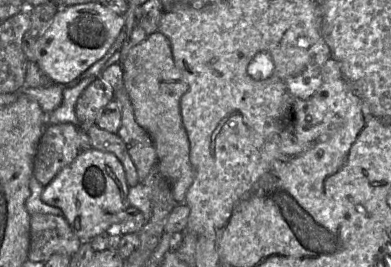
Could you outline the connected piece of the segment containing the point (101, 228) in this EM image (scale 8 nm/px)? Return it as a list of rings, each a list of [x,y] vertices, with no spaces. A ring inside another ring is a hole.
[[[92,148],[79,151],[77,157],[60,170],[44,187],[41,200],[59,208],[75,236],[81,242],[89,242],[121,219],[128,207],[128,189],[123,166],[116,156]]]

